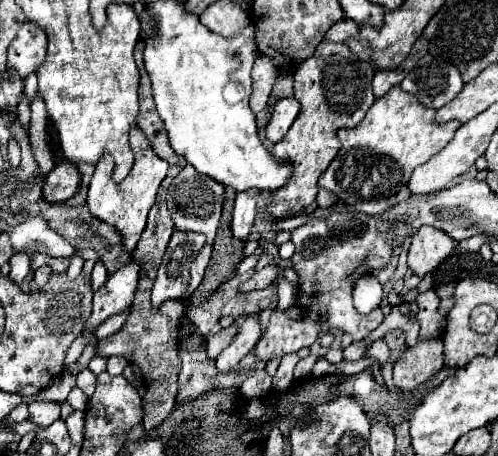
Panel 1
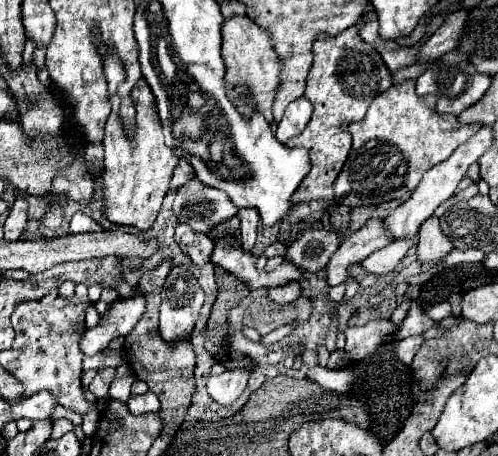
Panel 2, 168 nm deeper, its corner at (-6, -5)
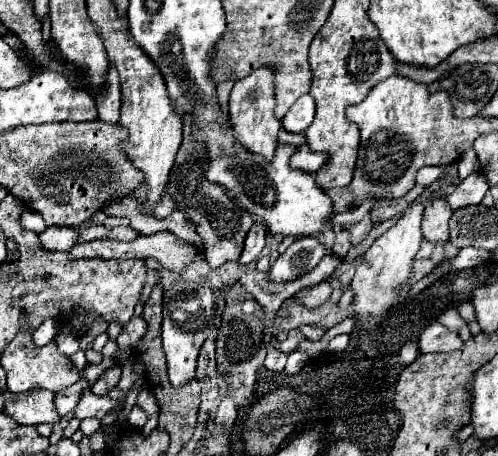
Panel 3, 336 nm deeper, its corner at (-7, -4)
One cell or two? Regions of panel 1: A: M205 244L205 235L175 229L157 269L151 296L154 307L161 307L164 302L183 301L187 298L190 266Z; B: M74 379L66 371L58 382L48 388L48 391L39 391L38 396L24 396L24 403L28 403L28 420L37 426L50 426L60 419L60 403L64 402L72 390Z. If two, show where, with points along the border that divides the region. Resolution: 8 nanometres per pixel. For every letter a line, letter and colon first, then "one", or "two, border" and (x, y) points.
A: one
B: two, border (28, 403), (34, 400), (55, 400), (59, 403)

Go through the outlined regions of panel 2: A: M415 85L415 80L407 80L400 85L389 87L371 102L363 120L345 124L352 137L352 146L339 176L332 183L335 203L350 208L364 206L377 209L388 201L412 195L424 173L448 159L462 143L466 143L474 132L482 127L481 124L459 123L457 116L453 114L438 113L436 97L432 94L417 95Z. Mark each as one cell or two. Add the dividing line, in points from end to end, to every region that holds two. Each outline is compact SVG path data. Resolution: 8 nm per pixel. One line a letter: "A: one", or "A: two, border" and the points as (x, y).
A: one

